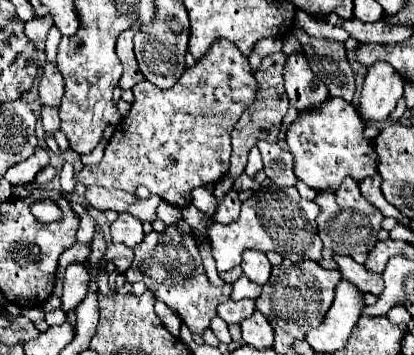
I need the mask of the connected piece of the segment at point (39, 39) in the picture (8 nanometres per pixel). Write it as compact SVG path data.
M43 16L43 18L33 18L25 24L25 34L27 38L33 42L33 46L43 52L45 50L45 36L47 30L53 26L53 18L51 16Z

